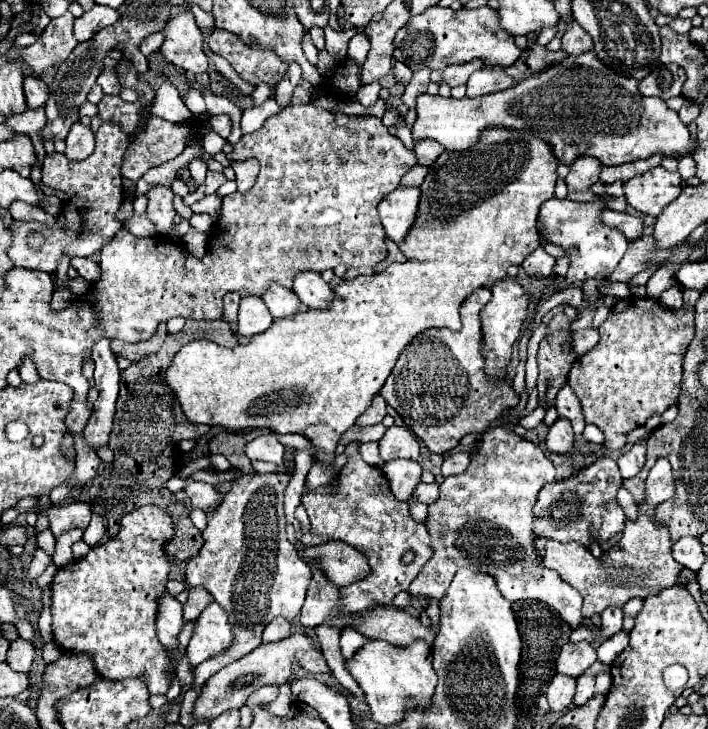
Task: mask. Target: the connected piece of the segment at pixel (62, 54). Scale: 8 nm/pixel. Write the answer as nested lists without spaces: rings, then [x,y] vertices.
[[[69,12],[53,18],[41,38],[19,52],[19,60],[25,62],[35,76],[41,78],[47,70],[61,66],[79,44],[73,36],[73,20],[75,18]]]

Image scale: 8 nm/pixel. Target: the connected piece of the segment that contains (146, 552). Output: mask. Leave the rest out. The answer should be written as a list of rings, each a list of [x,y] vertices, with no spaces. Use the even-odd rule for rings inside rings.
[[[141,506],[123,516],[121,530],[115,538],[105,544],[93,546],[87,556],[69,562],[59,568],[51,582],[51,628],[53,640],[69,654],[89,654],[93,658],[95,670],[105,680],[125,680],[131,676],[145,676],[149,694],[165,694],[171,684],[171,664],[157,640],[155,620],[157,620],[157,600],[167,592],[167,576],[171,570],[165,544],[175,536],[175,522],[159,506]]]

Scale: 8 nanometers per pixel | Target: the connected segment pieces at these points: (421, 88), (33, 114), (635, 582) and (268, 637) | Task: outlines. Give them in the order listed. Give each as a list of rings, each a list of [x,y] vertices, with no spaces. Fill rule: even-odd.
[[[421,68],[421,72],[415,72],[413,74],[413,80],[407,84],[407,88],[405,88],[405,92],[403,92],[403,96],[401,96],[401,100],[403,100],[403,104],[407,106],[407,108],[415,108],[415,98],[417,98],[417,94],[423,94],[423,92],[427,92],[427,86],[429,86],[429,74],[431,74],[431,70],[429,68]]]
[[[29,108],[27,112],[23,112],[23,114],[19,114],[19,116],[13,116],[13,118],[9,118],[9,120],[3,122],[5,126],[9,126],[9,128],[15,130],[15,132],[19,132],[19,134],[23,132],[23,134],[29,134],[29,136],[31,136],[31,141],[40,165],[42,165],[46,156],[43,140],[41,140],[41,132],[43,126],[45,126],[45,120],[47,120],[47,118],[45,118],[45,110],[43,110],[43,108],[37,108],[37,110],[31,110],[31,108]]]
[[[659,458],[649,472],[647,478],[647,500],[637,506],[639,518],[637,522],[627,520],[623,536],[619,544],[605,552],[601,560],[597,560],[587,548],[577,542],[561,544],[557,540],[549,540],[541,554],[545,568],[557,570],[559,576],[571,584],[583,596],[583,616],[591,618],[593,614],[601,614],[607,606],[623,606],[631,598],[647,598],[651,594],[659,594],[663,588],[675,584],[679,572],[683,570],[671,556],[671,540],[665,528],[657,528],[653,522],[653,510],[657,504],[673,498],[675,482],[671,474],[669,460]]]
[[[273,618],[263,630],[263,642],[277,642],[291,636],[291,624],[285,618]]]

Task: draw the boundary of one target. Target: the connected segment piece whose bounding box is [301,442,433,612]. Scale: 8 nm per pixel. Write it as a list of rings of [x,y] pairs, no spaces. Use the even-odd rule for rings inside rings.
[[[351,442],[345,448],[349,462],[343,466],[339,476],[339,490],[333,492],[329,486],[321,486],[311,492],[303,492],[301,504],[305,506],[311,532],[321,534],[325,538],[341,540],[357,550],[361,550],[371,566],[371,574],[365,580],[349,584],[341,588],[343,606],[347,612],[361,612],[371,604],[389,606],[401,590],[407,590],[411,580],[423,568],[423,564],[433,556],[431,536],[421,522],[415,522],[409,514],[409,504],[399,502],[383,476],[383,472],[375,466],[369,466],[357,452],[359,442]],[[405,550],[413,550],[415,564],[403,564],[401,556]]]

